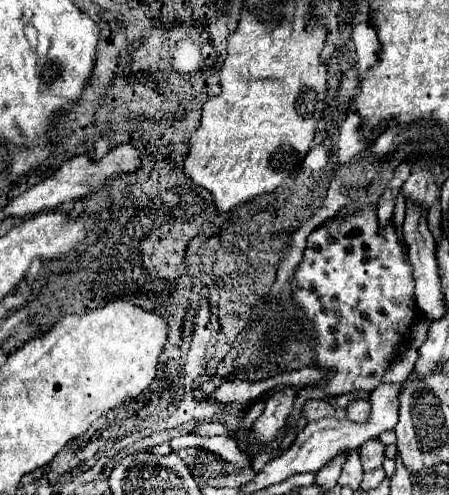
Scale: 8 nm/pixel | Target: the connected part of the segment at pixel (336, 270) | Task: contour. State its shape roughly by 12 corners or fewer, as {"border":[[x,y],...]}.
{"border":[[377,205],[307,237],[315,387],[371,393],[423,321]]}

